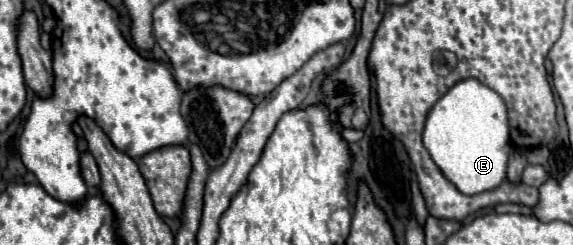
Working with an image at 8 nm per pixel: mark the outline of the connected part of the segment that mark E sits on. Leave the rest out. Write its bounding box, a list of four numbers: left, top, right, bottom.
[424,78,510,194]

